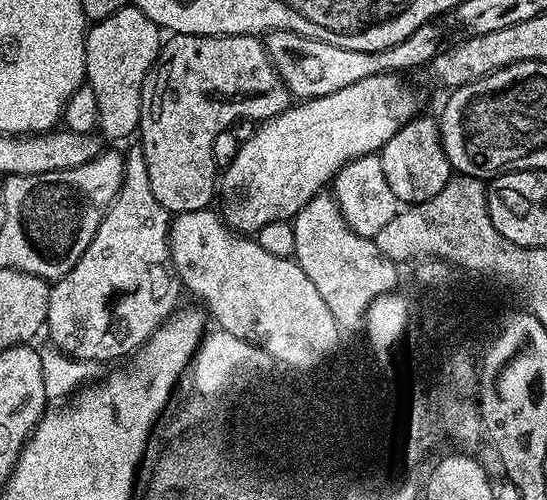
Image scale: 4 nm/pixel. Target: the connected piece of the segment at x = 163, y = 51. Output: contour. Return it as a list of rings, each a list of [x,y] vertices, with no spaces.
[[[177,35],[163,40],[160,48],[160,56],[148,73],[144,81],[144,92],[142,93],[142,109],[140,110],[140,125],[138,128],[138,146],[144,150],[146,157],[146,169],[150,177],[150,189],[154,189],[154,197],[169,213],[181,215],[187,211],[203,211],[211,208],[214,203],[214,192],[218,187],[218,168],[215,163],[214,141],[220,133],[229,130],[238,119],[255,119],[263,121],[272,119],[278,113],[282,113],[290,106],[290,96],[287,86],[276,71],[276,67],[270,61],[267,49],[263,42],[255,35]]]

